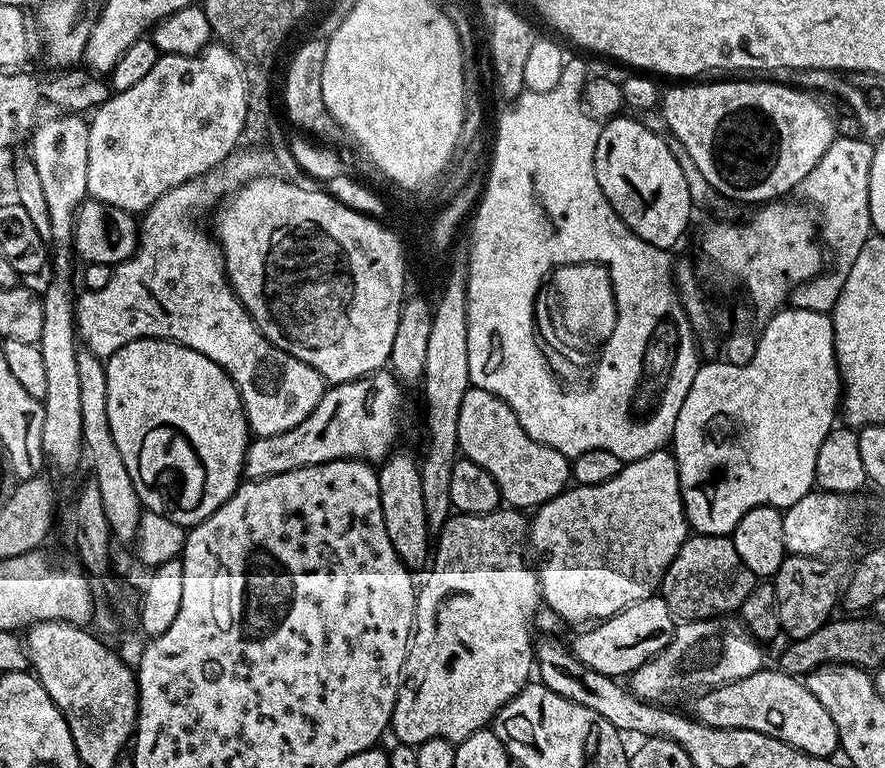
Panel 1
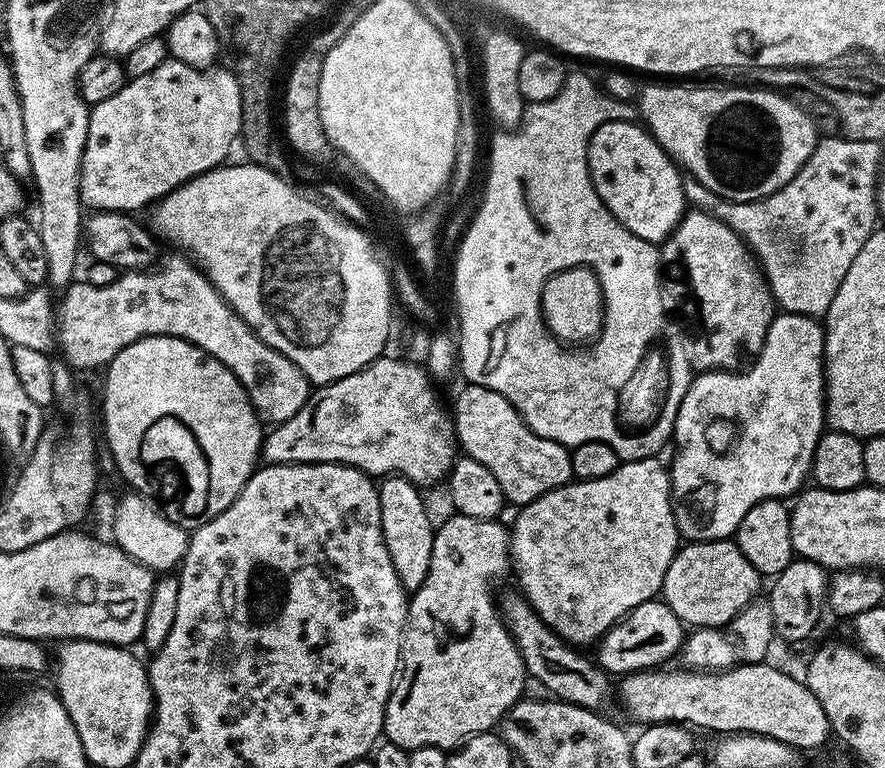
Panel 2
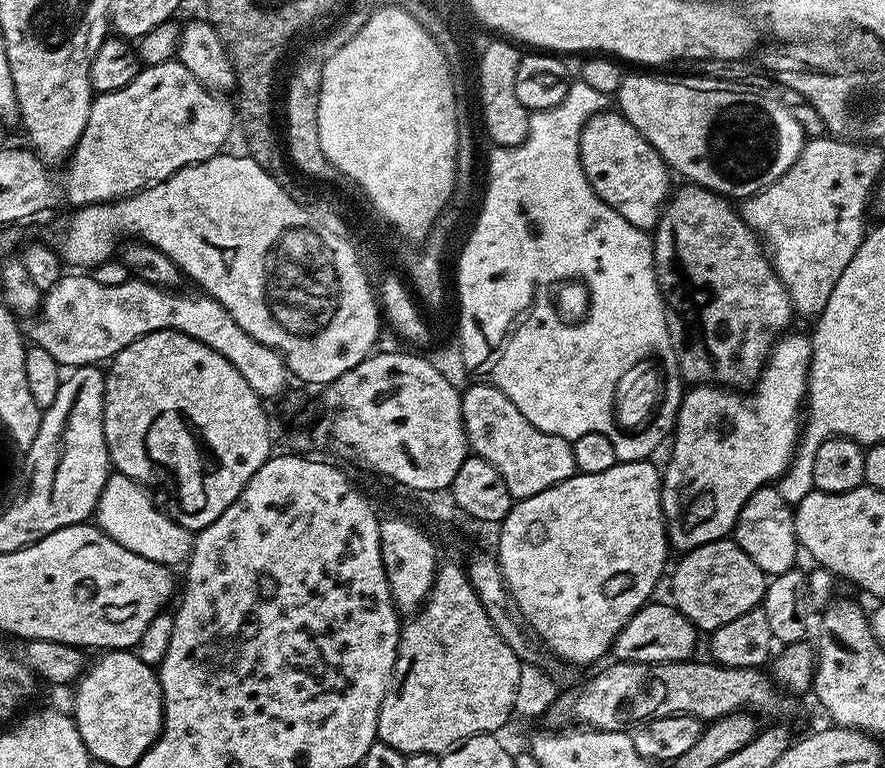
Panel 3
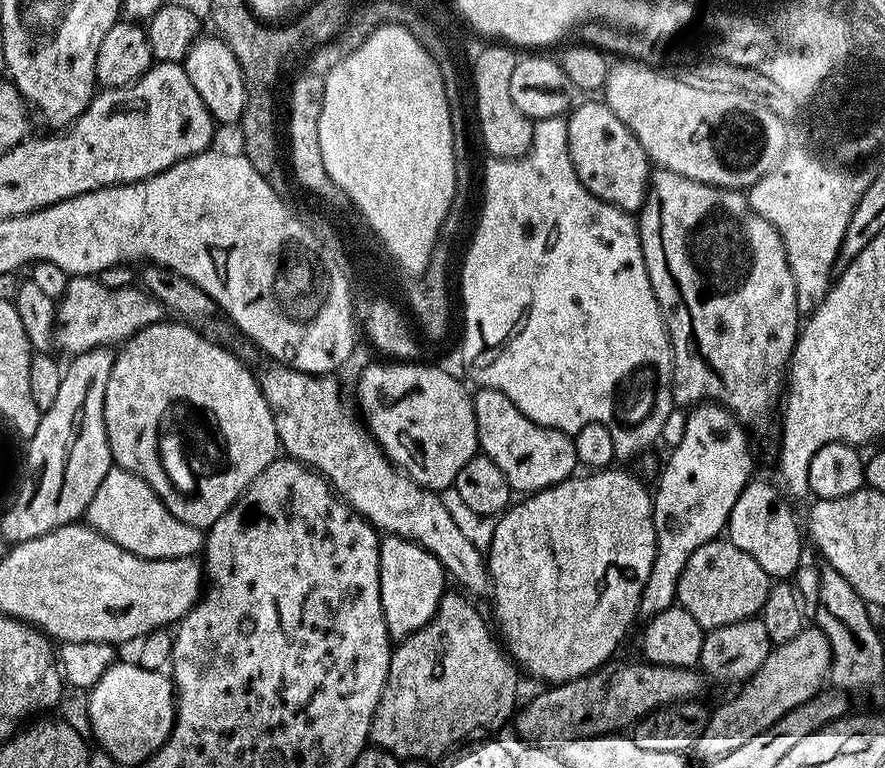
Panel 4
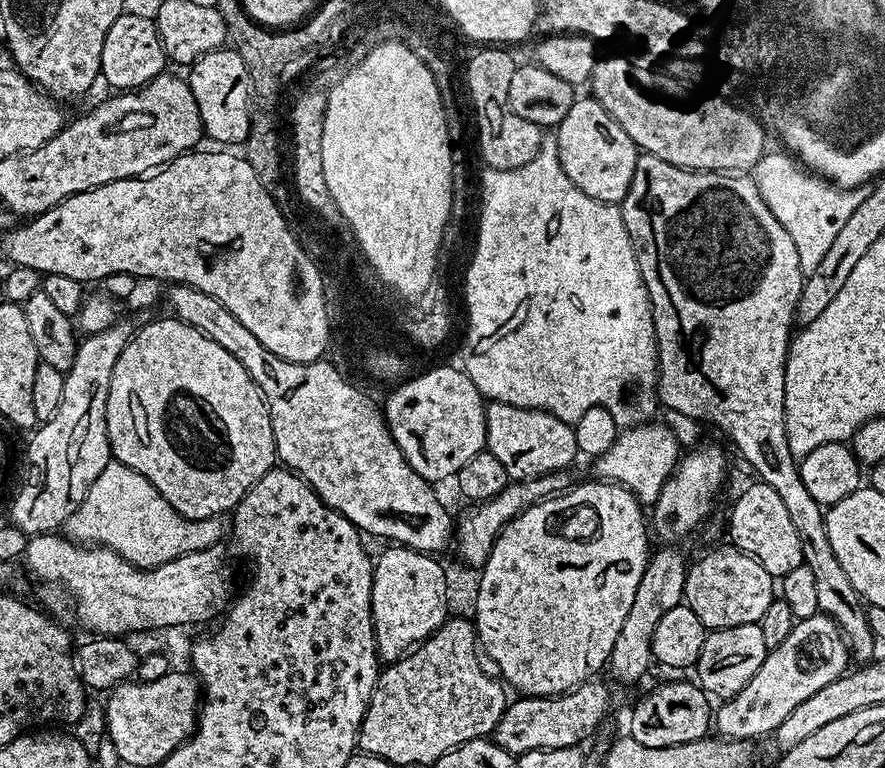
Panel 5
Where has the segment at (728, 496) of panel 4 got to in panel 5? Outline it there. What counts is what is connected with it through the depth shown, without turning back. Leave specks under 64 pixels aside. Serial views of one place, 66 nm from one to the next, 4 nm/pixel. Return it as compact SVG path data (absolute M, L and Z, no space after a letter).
M704 444L692 453L685 455L676 465L676 471L662 486L662 494L650 508L650 528L660 540L668 545L651 553L648 565L642 574L642 582L638 582L638 591L634 593L634 603L630 606L626 619L618 632L617 641L608 663L608 670L620 682L638 681L653 665L653 636L663 614L674 606L684 603L684 587L688 564L684 560L684 552L674 545L684 540L712 512L712 499L720 492L724 484L724 471L728 468L728 460L724 452L716 444Z

